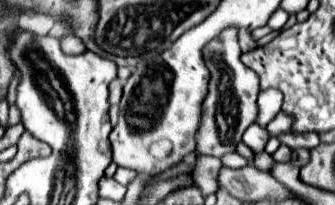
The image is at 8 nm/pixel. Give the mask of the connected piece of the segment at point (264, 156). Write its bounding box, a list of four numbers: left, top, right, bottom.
[253,151,275,171]

